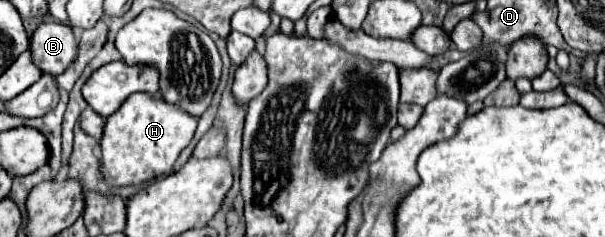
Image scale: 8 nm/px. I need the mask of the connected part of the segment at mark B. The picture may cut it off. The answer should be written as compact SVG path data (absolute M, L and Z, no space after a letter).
M40 24L30 40L34 64L52 76L62 74L78 56L78 38L66 24Z

